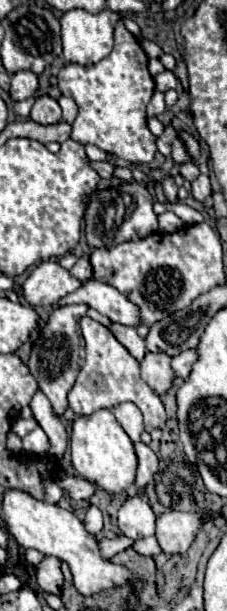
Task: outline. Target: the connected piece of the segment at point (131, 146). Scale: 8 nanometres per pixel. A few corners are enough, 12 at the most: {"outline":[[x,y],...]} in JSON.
{"outline":[[115,26],[97,64],[65,64],[71,138],[149,164],[155,82],[137,38]]}

